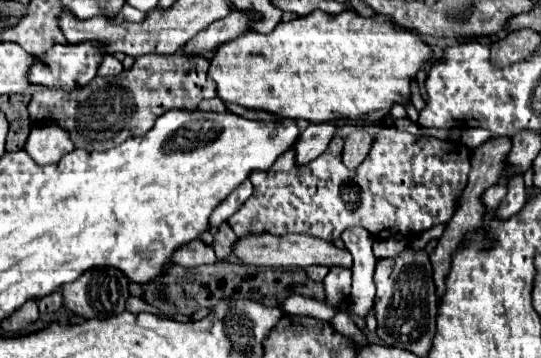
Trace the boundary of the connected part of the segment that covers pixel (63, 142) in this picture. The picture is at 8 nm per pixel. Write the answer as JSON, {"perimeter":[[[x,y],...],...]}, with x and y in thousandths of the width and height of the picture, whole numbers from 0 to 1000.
{"perimeter":[[[102,346],[61,352],[46,397],[46,425],[61,441],[65,458],[105,458],[120,425],[131,425],[139,408],[128,391],[124,369]]]}

